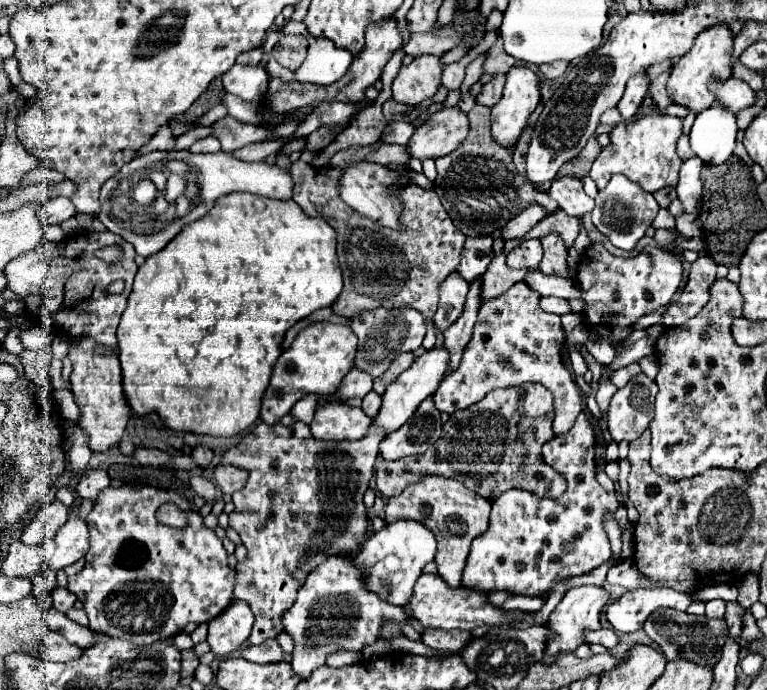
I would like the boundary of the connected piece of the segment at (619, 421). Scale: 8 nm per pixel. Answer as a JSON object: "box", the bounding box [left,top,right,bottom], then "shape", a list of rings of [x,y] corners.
{"box":[609,373,657,443],"shape":[[[645,373],[633,377],[619,389],[609,405],[609,433],[613,443],[633,441],[649,429],[655,409],[657,383]]]}

